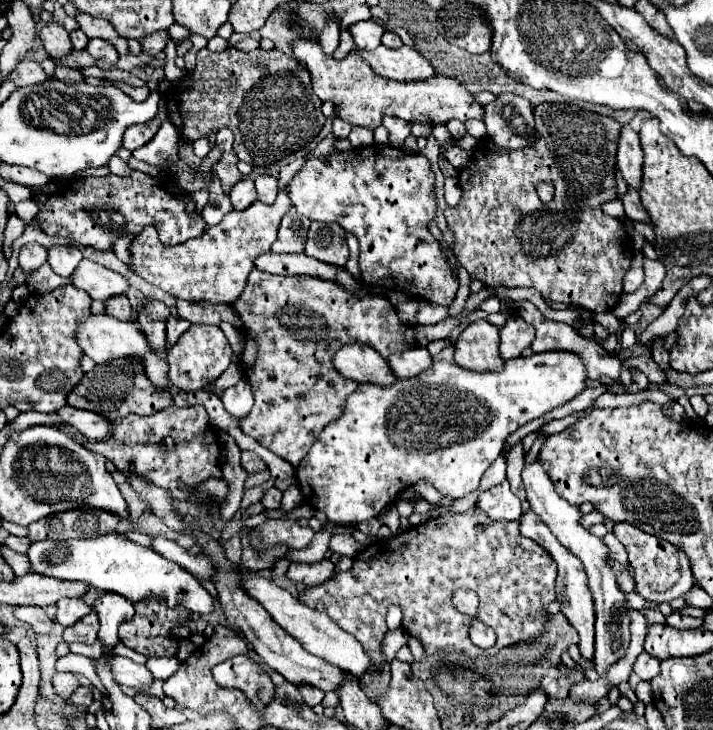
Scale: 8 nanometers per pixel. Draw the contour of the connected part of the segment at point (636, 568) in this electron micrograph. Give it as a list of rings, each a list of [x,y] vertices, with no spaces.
[[[615,524],[613,534],[617,536],[619,542],[623,542],[623,546],[627,548],[629,554],[629,566],[633,568],[633,576],[635,576],[635,584],[637,584],[637,592],[651,600],[651,602],[671,602],[673,598],[679,598],[683,594],[689,592],[691,586],[695,586],[695,578],[691,572],[691,564],[687,554],[669,544],[667,540],[655,538],[631,524]]]

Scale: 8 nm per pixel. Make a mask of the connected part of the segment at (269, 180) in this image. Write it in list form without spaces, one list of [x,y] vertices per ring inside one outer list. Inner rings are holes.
[[[259,174],[259,176],[255,178],[255,186],[257,186],[257,194],[259,194],[259,200],[261,200],[261,202],[265,202],[265,204],[273,204],[273,202],[275,202],[277,192],[279,192],[277,178],[275,178],[275,176]]]

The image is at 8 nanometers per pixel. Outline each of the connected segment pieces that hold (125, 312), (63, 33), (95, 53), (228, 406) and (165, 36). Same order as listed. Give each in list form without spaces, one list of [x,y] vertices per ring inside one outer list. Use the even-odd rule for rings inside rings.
[[[115,296],[115,298],[107,300],[105,306],[107,306],[107,314],[113,318],[123,320],[123,322],[133,320],[133,308],[131,308],[127,296]]]
[[[57,22],[45,24],[41,28],[41,32],[39,32],[39,38],[43,40],[43,46],[45,46],[45,50],[47,50],[47,54],[51,58],[61,60],[61,58],[67,58],[73,52],[73,46],[71,46],[67,30]]]
[[[99,38],[89,40],[89,44],[87,44],[85,50],[87,50],[95,60],[103,60],[103,62],[107,62],[107,64],[115,64],[117,58],[119,58],[119,54],[117,54],[117,50],[113,48],[113,44],[107,42],[107,40],[99,40]]]
[[[241,378],[239,384],[227,388],[221,396],[223,404],[225,404],[225,410],[237,420],[241,422],[253,408],[253,392],[251,392],[251,386],[247,384],[247,378]]]
[[[161,30],[161,32],[155,32],[155,34],[147,36],[147,40],[141,40],[141,48],[149,56],[161,56],[167,42],[169,42],[169,32]]]

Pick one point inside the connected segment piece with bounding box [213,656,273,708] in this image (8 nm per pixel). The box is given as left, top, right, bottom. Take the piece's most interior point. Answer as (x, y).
(241, 672)

